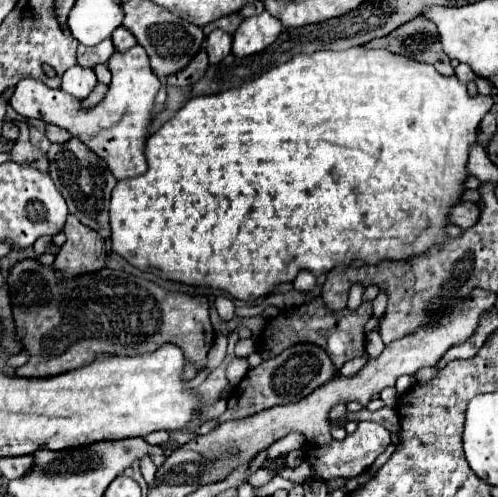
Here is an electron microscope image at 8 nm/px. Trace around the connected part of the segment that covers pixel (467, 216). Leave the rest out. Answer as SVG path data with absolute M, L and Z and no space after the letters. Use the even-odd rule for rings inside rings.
M461 201L455 205L455 209L451 211L451 223L459 225L461 229L469 229L471 225L477 223L481 215L481 207L477 203L471 201Z

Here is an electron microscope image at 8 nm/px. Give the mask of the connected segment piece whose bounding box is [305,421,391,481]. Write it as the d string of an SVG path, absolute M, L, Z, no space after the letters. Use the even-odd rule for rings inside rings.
M361 421L357 431L351 437L345 437L343 441L331 441L329 445L321 447L309 447L305 451L305 461L309 461L311 465L311 479L317 481L329 481L329 479L353 479L357 475L361 475L365 469L369 469L373 465L373 461L387 449L387 445L391 443L391 433L379 425L379 423L371 423L371 421Z

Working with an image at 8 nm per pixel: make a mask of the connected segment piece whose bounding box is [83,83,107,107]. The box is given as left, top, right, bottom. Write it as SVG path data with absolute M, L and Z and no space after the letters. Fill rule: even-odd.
M97 83L97 87L91 91L91 95L83 101L83 105L85 107L93 107L93 105L97 105L103 97L105 97L105 93L107 93L107 85L103 85L103 83Z

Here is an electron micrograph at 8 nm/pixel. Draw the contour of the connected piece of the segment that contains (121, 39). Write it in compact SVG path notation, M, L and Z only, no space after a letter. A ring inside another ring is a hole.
M125 27L115 29L111 39L113 39L113 43L115 43L115 49L117 49L117 51L125 51L125 49L129 49L129 47L133 47L133 45L137 43L137 39L133 37L133 33L131 33L129 29L125 29Z

